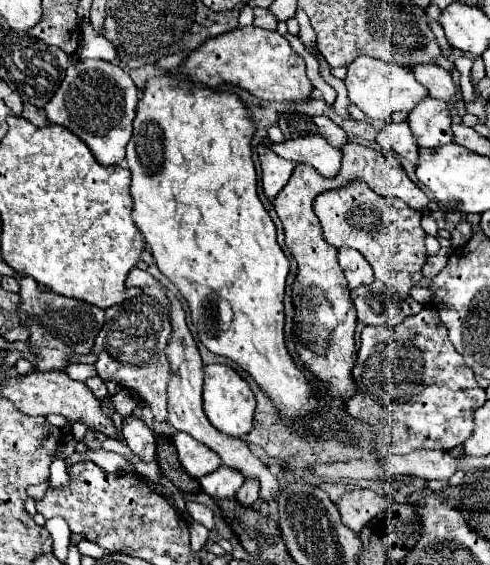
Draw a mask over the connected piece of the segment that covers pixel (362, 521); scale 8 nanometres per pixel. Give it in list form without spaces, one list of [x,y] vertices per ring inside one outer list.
[[[354,489],[350,493],[344,493],[336,503],[342,515],[342,523],[356,533],[360,533],[368,521],[372,521],[378,513],[384,513],[390,505],[392,501],[388,499],[388,495],[380,495],[372,489]]]

